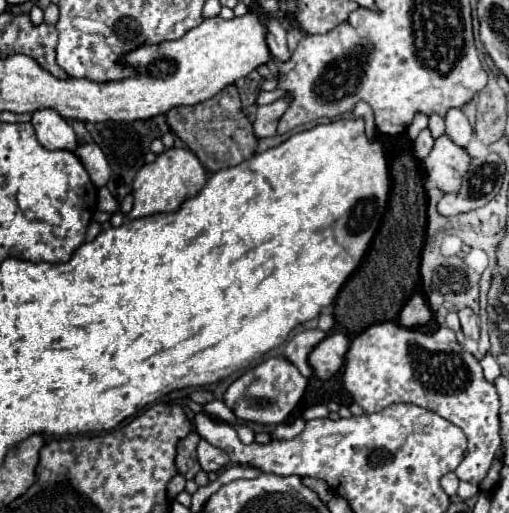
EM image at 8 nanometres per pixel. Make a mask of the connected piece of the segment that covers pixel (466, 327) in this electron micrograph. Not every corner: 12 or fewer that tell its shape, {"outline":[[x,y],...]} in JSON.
{"outline":[[464,308],[458,312],[462,330],[468,338],[478,340],[478,316]]}

